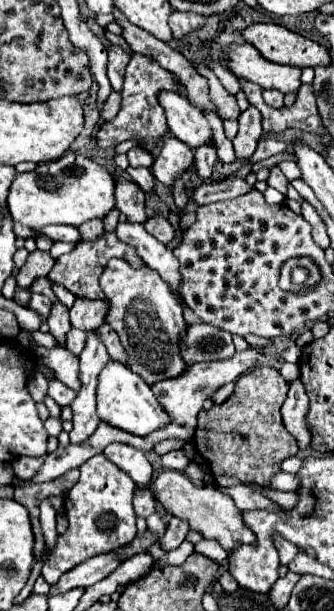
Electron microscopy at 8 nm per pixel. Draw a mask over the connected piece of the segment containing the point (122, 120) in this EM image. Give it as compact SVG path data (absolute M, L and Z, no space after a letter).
M131 54L123 80L125 82L123 82L123 92L121 92L121 108L113 120L107 120L99 126L95 134L97 146L113 148L125 140L137 140L141 148L145 148L147 152L153 152L159 146L159 140L169 132L169 128L165 128L165 112L159 104L159 94L163 90L179 92L181 82L171 72L163 70L155 60L145 58L141 54Z

